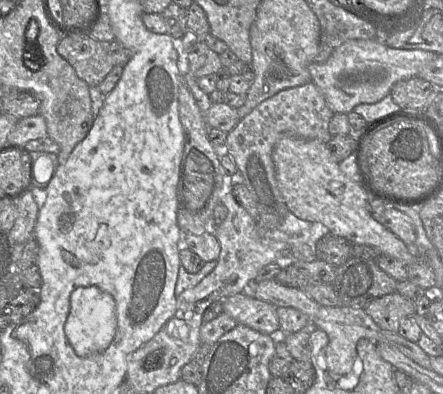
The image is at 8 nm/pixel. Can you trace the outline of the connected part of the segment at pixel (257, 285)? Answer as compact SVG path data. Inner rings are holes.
M276 280L254 281L248 283L244 294L269 302L276 307L295 308L309 318L314 317L321 305L311 299L303 289L288 287Z

